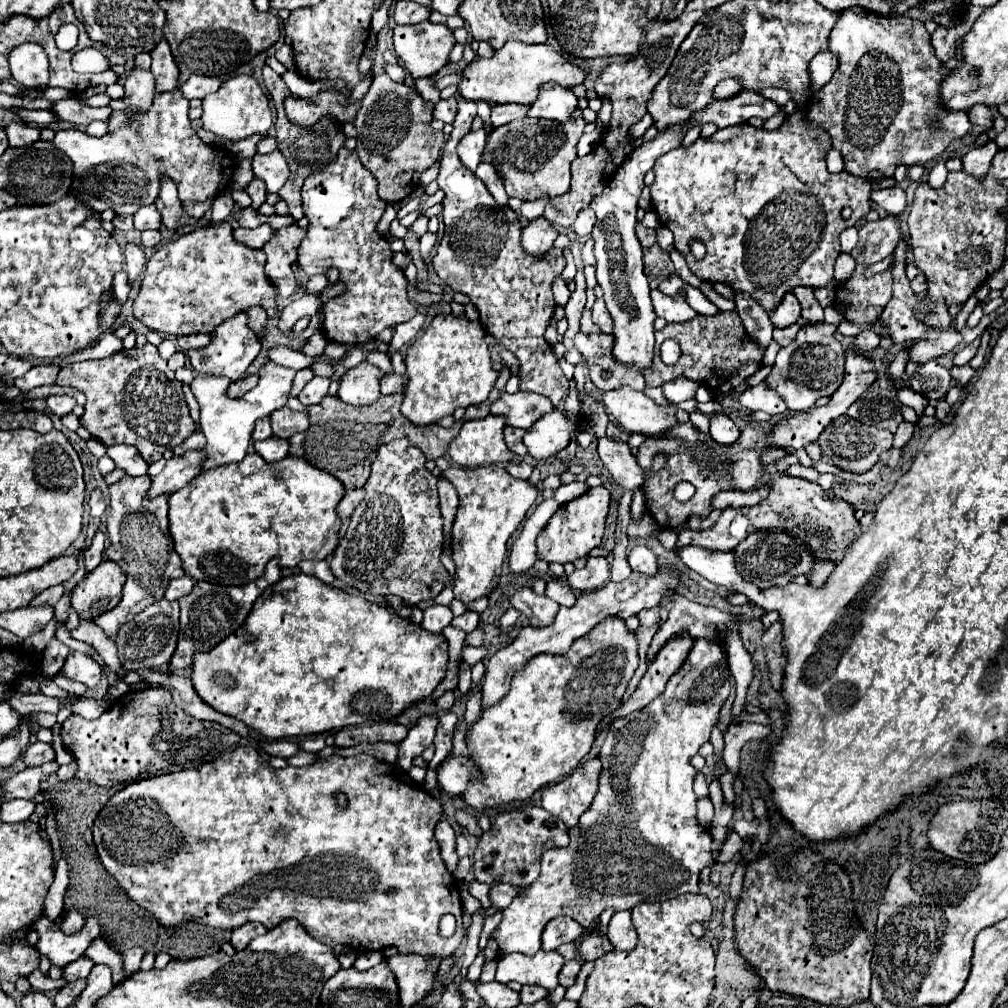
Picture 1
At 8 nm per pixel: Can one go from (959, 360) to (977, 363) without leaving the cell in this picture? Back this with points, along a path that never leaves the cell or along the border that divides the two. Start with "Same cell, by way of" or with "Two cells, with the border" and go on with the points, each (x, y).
Two cells, with the border (969, 364), (969, 362), (977, 354), (979, 347), (981, 346), (981, 336)

